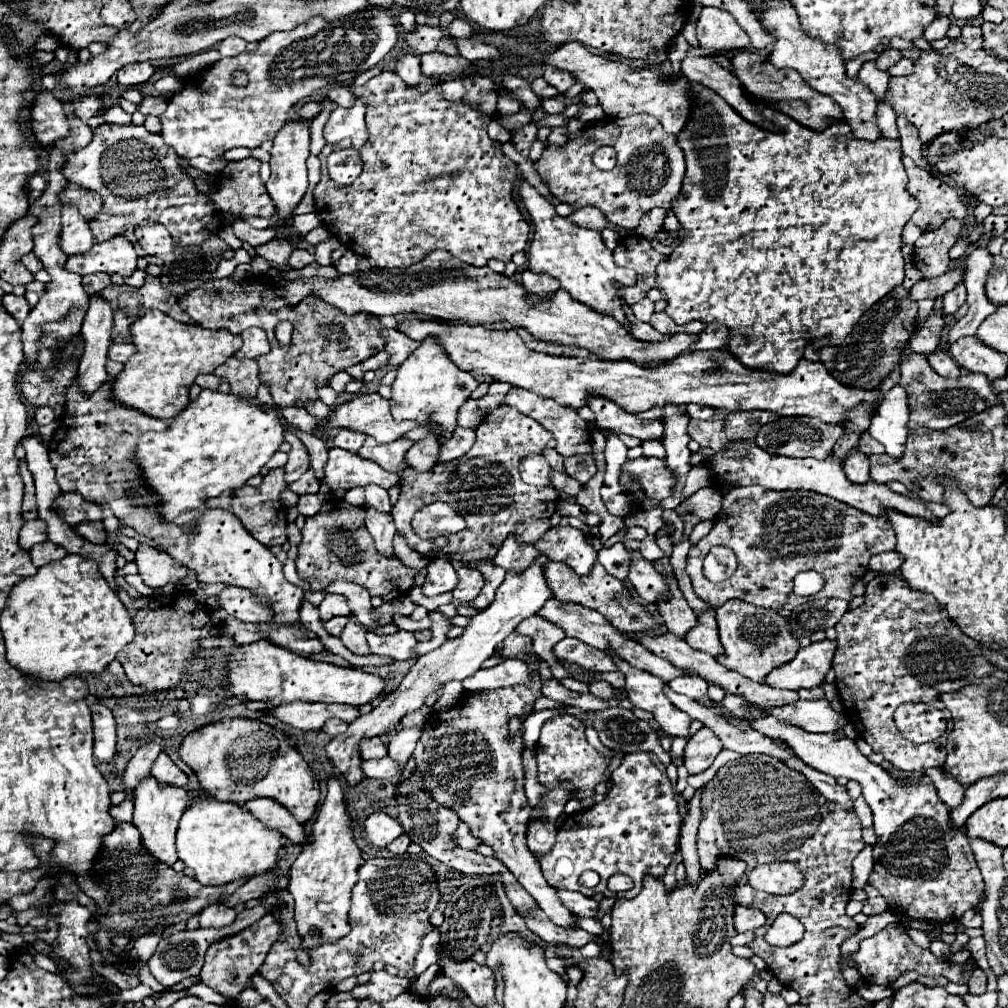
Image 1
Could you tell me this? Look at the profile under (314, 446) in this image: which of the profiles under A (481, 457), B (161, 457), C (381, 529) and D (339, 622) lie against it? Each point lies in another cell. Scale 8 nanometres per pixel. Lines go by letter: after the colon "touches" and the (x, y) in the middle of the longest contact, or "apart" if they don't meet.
A: apart
B: touches (281, 422)
C: apart
D: apart

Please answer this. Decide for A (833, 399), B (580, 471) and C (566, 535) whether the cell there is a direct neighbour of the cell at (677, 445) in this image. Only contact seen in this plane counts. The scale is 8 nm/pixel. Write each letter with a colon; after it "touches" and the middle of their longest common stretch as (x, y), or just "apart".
A: touches (673, 405)
B: apart
C: apart

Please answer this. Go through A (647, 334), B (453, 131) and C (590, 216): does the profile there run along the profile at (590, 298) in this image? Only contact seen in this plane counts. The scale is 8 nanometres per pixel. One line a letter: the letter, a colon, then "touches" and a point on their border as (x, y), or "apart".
A: touches (625, 315)
B: touches (529, 238)
C: touches (581, 226)

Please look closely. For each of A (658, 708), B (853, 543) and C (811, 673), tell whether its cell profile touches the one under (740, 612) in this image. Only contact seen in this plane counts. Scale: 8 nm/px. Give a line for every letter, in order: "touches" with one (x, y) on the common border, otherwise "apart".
A: apart
B: touches (748, 602)
C: touches (788, 661)

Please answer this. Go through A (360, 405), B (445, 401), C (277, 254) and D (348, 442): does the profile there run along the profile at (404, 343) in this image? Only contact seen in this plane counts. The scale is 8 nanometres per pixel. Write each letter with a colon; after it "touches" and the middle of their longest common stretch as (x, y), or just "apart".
A: apart
B: touches (408, 355)
C: apart
D: apart

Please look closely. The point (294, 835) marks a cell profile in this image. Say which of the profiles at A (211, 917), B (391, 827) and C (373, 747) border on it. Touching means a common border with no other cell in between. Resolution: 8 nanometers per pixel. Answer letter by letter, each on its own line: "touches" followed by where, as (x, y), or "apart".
A: apart
B: apart
C: apart

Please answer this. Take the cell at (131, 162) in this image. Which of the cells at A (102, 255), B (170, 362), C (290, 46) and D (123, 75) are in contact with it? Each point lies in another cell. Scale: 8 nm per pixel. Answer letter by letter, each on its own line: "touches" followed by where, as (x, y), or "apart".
A: touches (117, 235)
B: apart
C: touches (171, 147)
D: apart

